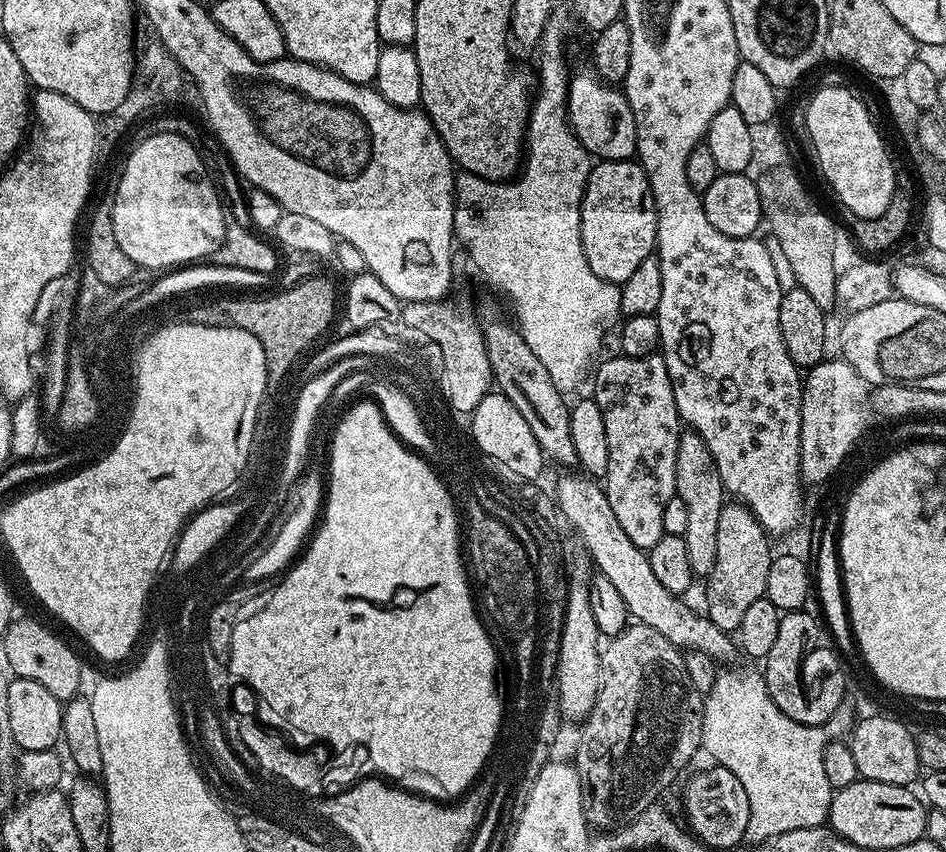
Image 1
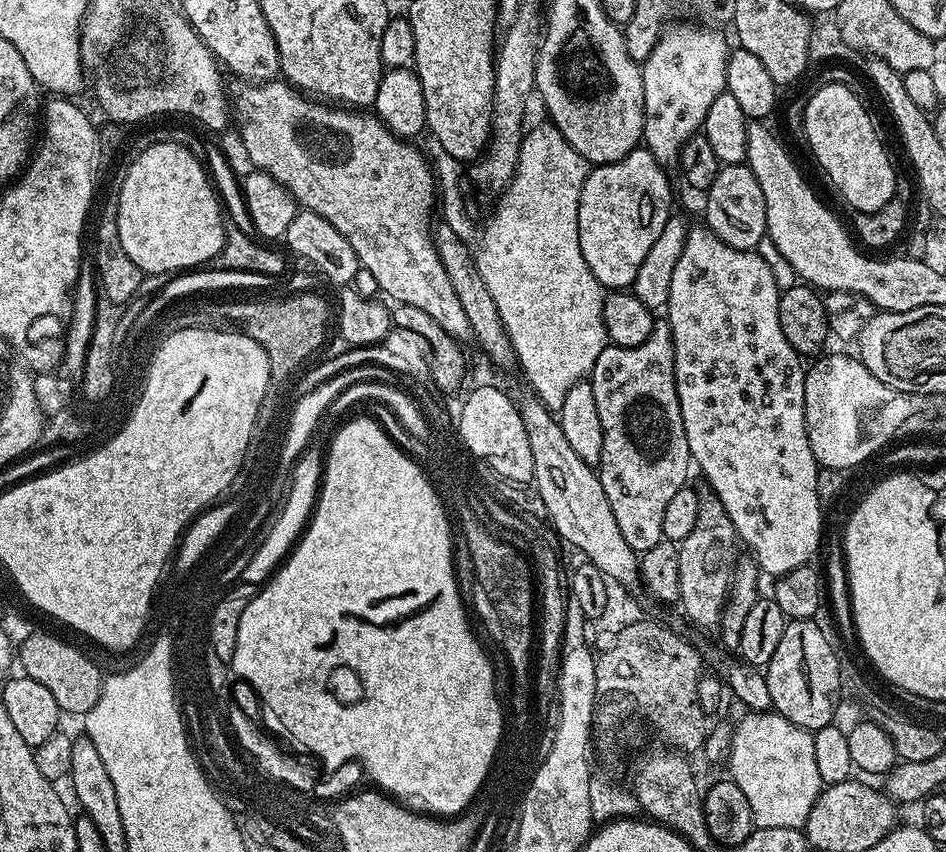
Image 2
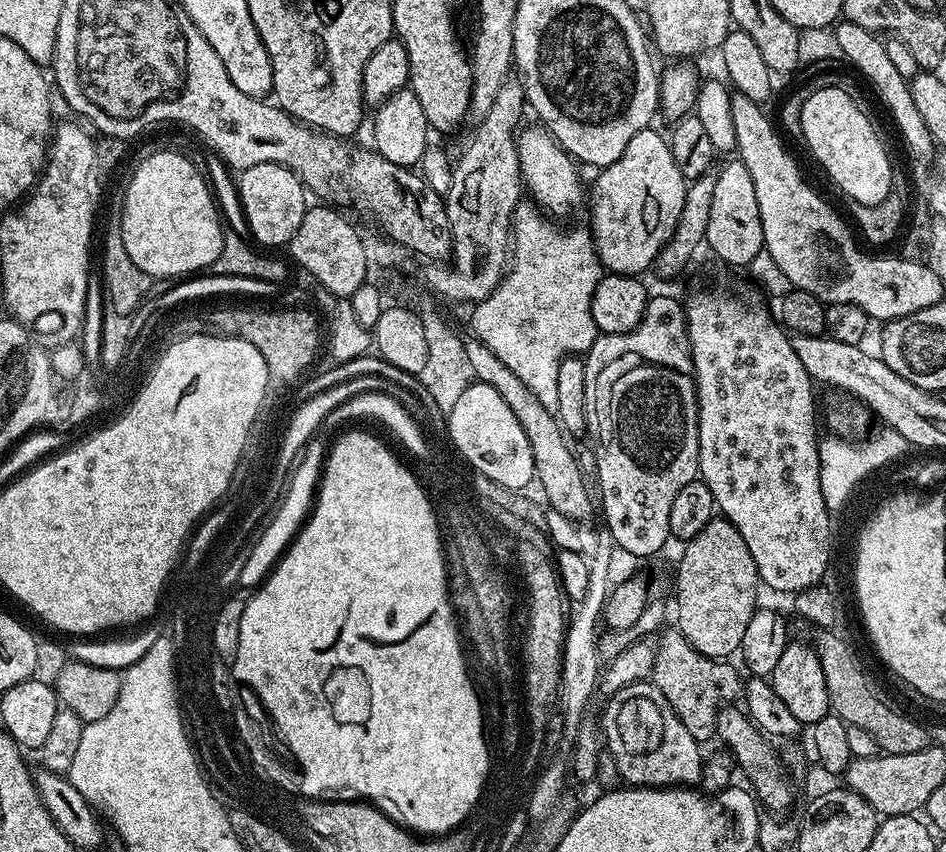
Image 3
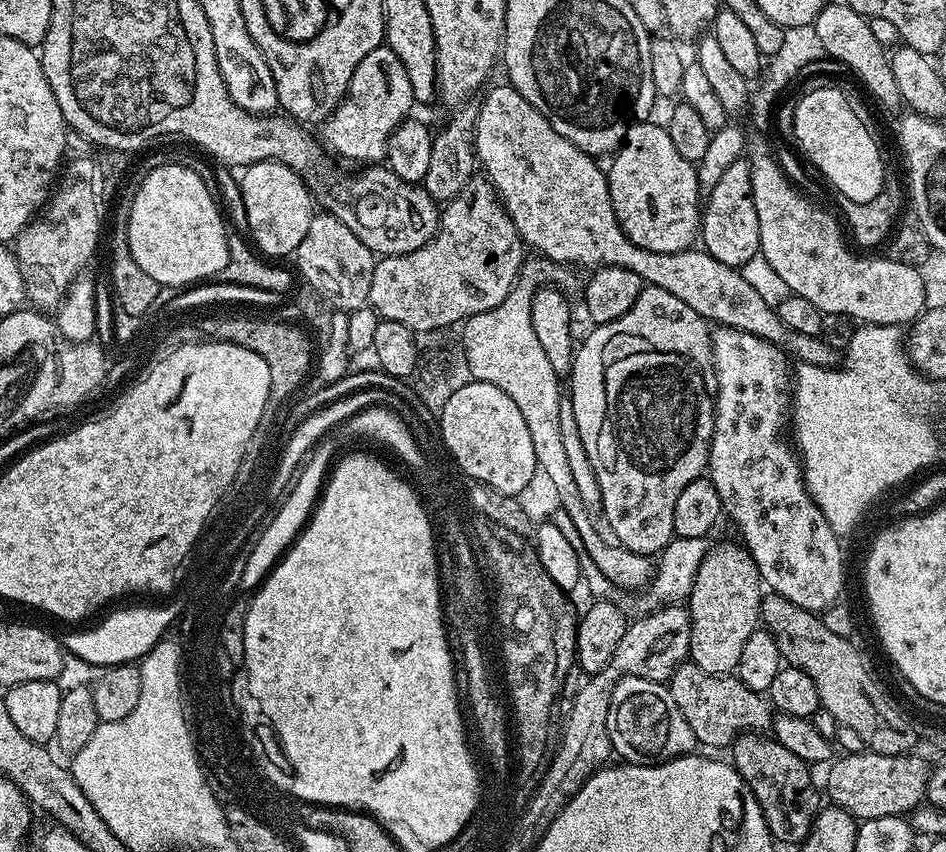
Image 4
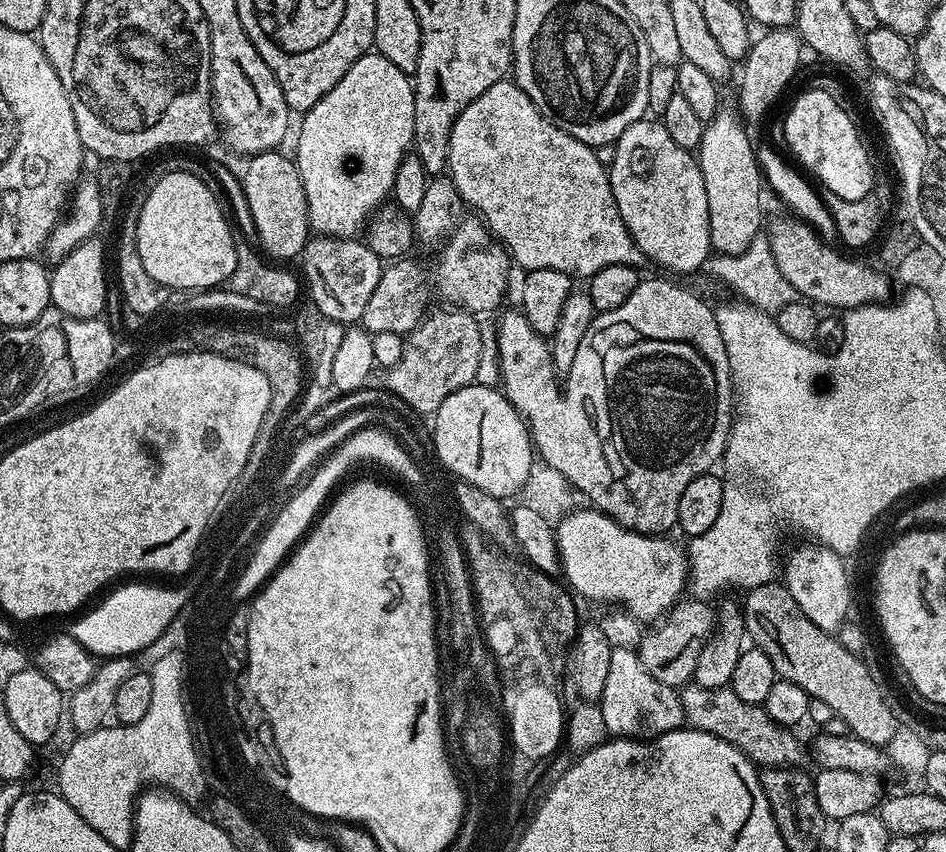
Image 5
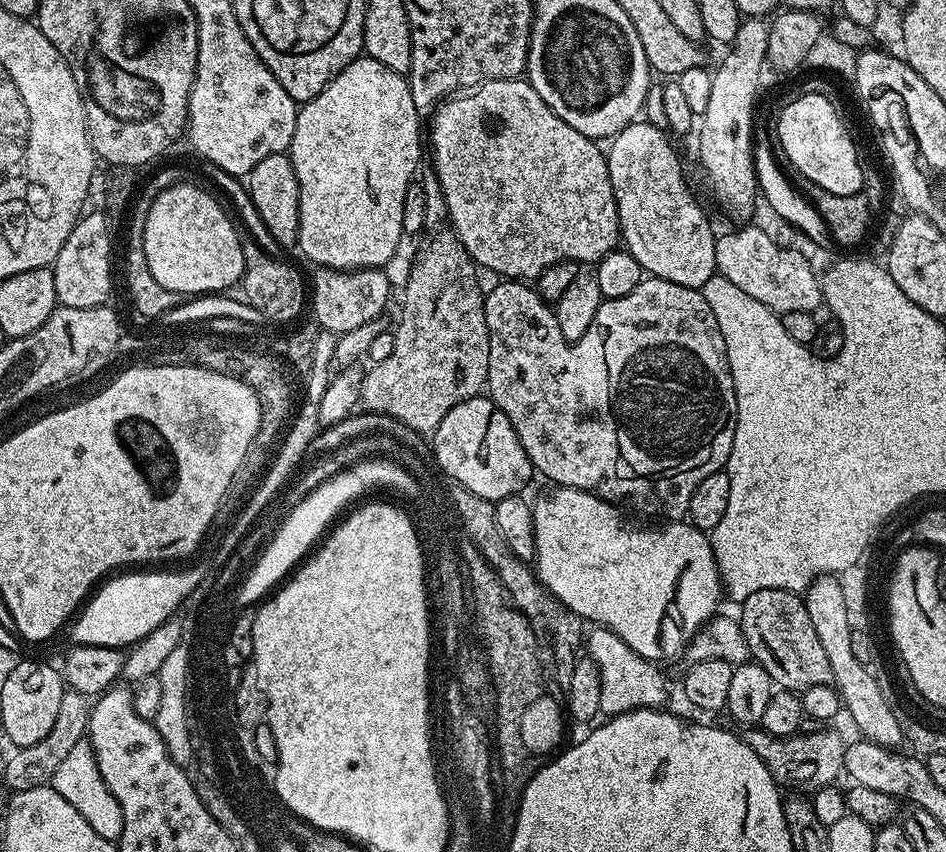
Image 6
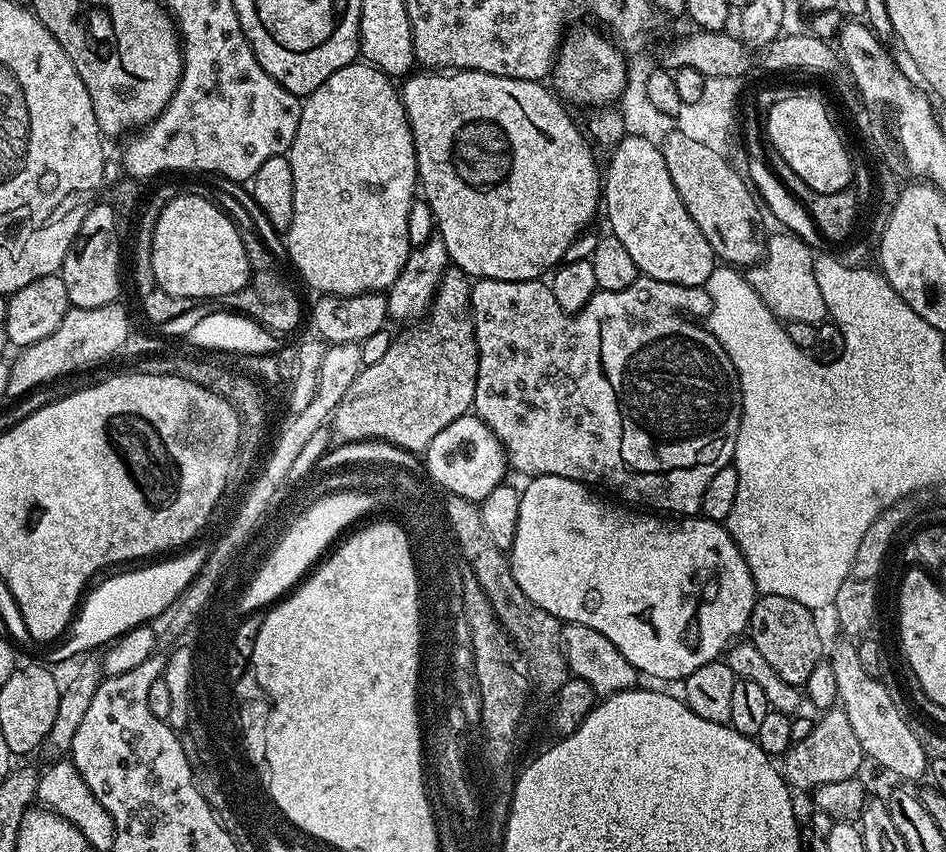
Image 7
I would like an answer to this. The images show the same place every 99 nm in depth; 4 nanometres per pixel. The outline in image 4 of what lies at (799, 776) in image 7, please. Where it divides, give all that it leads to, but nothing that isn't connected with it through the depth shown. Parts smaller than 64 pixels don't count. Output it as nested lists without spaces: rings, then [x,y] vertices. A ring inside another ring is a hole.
[[[685,662],[674,670],[670,689],[678,710],[690,722],[697,741],[708,748],[727,749],[736,737],[745,734],[764,734],[772,727],[774,709],[761,693],[750,690],[735,675],[711,676],[696,664]]]

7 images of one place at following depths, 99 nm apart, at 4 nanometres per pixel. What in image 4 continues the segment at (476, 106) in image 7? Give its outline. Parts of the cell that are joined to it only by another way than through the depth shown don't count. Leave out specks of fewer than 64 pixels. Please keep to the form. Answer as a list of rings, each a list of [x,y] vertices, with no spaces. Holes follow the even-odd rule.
[[[507,82],[501,84],[501,88],[494,89],[493,92],[485,98],[483,103],[479,103],[478,111],[476,113],[476,142],[474,145],[474,151],[479,167],[481,169],[484,167],[484,169],[482,169],[483,175],[492,183],[492,187],[495,188],[497,196],[503,200],[504,208],[510,214],[510,218],[518,230],[521,241],[523,241],[531,251],[532,248],[536,251],[533,253],[539,254],[543,259],[551,260],[552,263],[561,266],[569,266],[568,264],[581,264],[582,267],[588,268],[587,270],[605,268],[606,266],[622,266],[626,270],[634,270],[634,274],[638,274],[638,278],[642,278],[645,285],[657,288],[658,290],[667,290],[669,294],[674,294],[674,298],[679,298],[682,302],[686,302],[686,306],[690,306],[690,310],[698,310],[698,314],[703,320],[709,322],[715,322],[715,320],[717,320],[715,322],[717,325],[725,328],[737,328],[740,332],[749,332],[758,338],[768,340],[774,345],[782,345],[782,348],[782,343],[784,343],[785,350],[793,352],[793,354],[797,356],[795,359],[801,364],[830,368],[837,363],[837,349],[833,348],[832,345],[824,339],[823,335],[811,336],[810,334],[798,334],[798,330],[790,330],[790,326],[786,326],[782,322],[782,318],[778,318],[775,307],[767,305],[765,299],[763,299],[761,295],[750,286],[750,283],[746,282],[743,278],[741,269],[726,266],[726,262],[718,262],[718,258],[714,258],[709,252],[703,251],[696,246],[687,248],[681,252],[655,252],[654,250],[646,250],[642,246],[638,246],[634,243],[631,238],[624,233],[622,226],[618,222],[618,218],[614,214],[614,206],[610,202],[610,190],[608,189],[608,178],[605,169],[603,167],[599,168],[599,166],[596,165],[599,163],[597,163],[593,157],[589,156],[588,153],[582,151],[581,148],[574,146],[574,142],[562,138],[562,134],[558,134],[558,130],[554,130],[554,126],[550,126],[550,122],[545,118],[545,116],[543,116],[534,106],[530,106],[530,102],[526,102],[526,98],[522,98],[522,94],[517,88],[512,87],[512,85]]]

